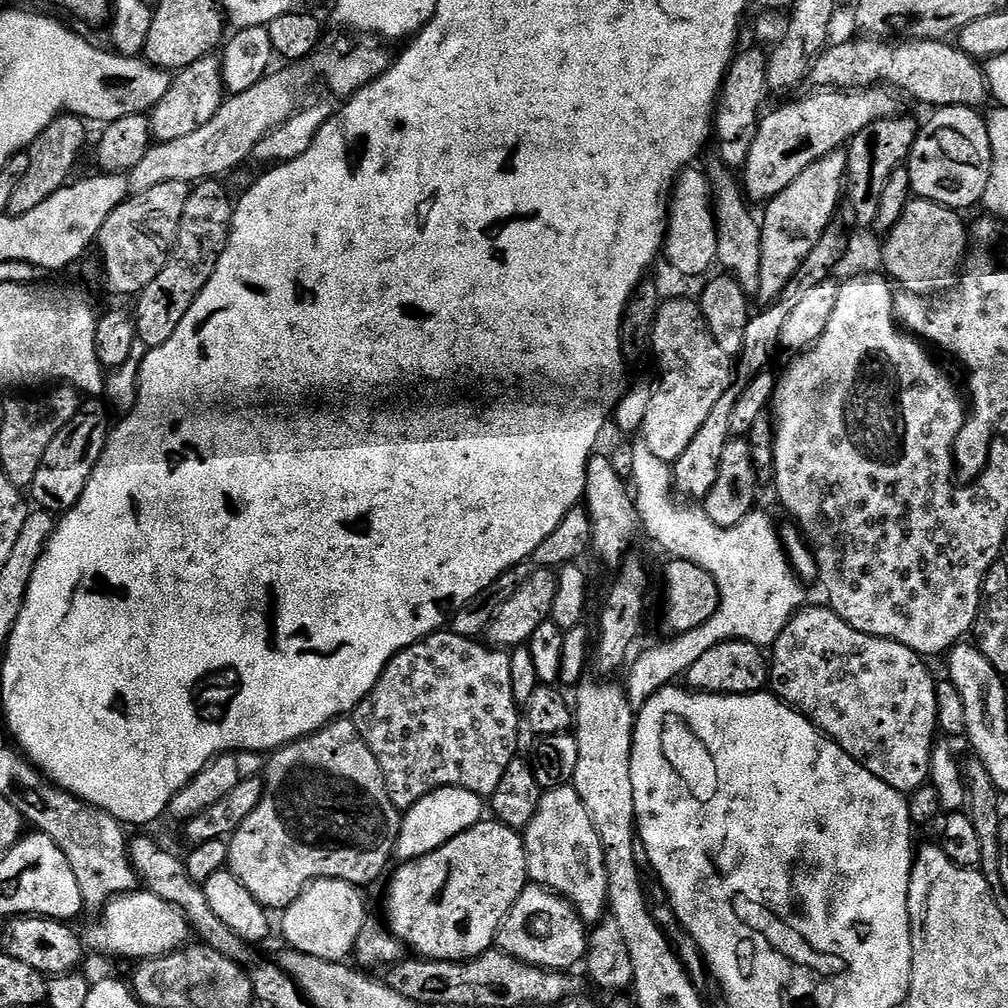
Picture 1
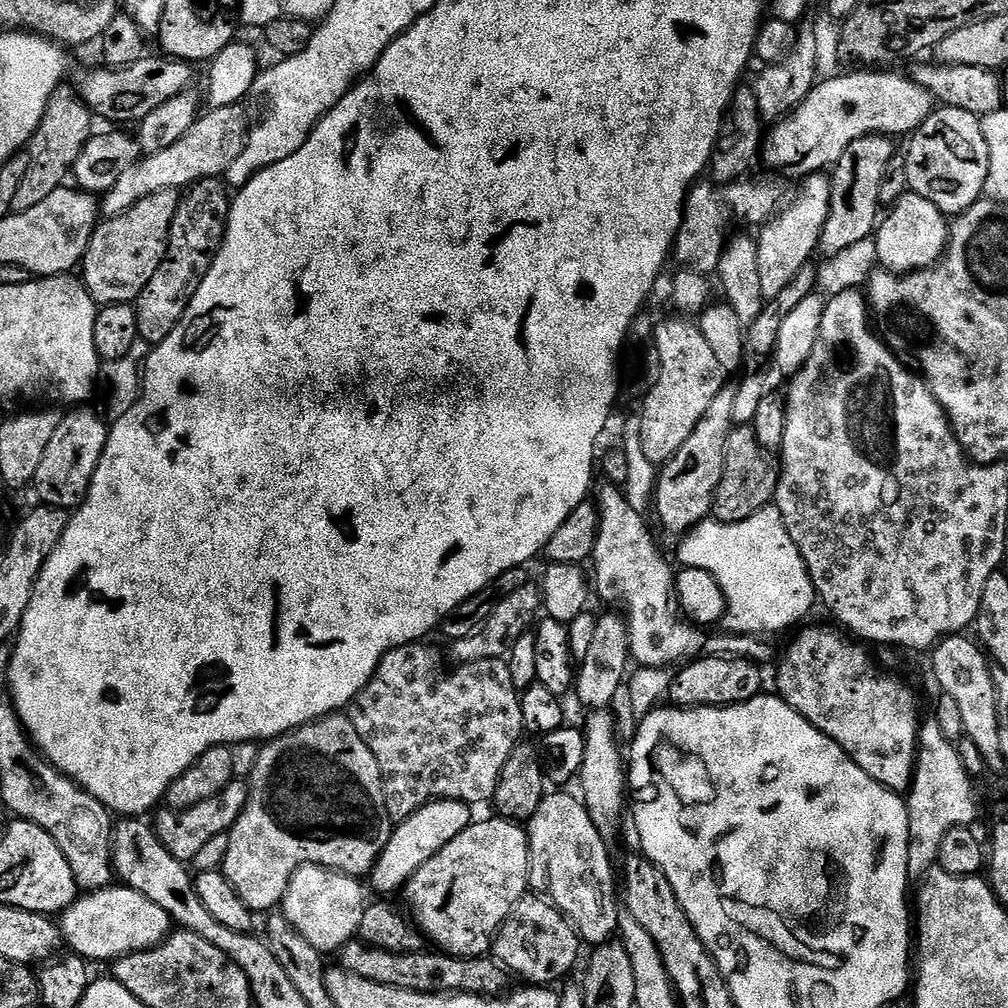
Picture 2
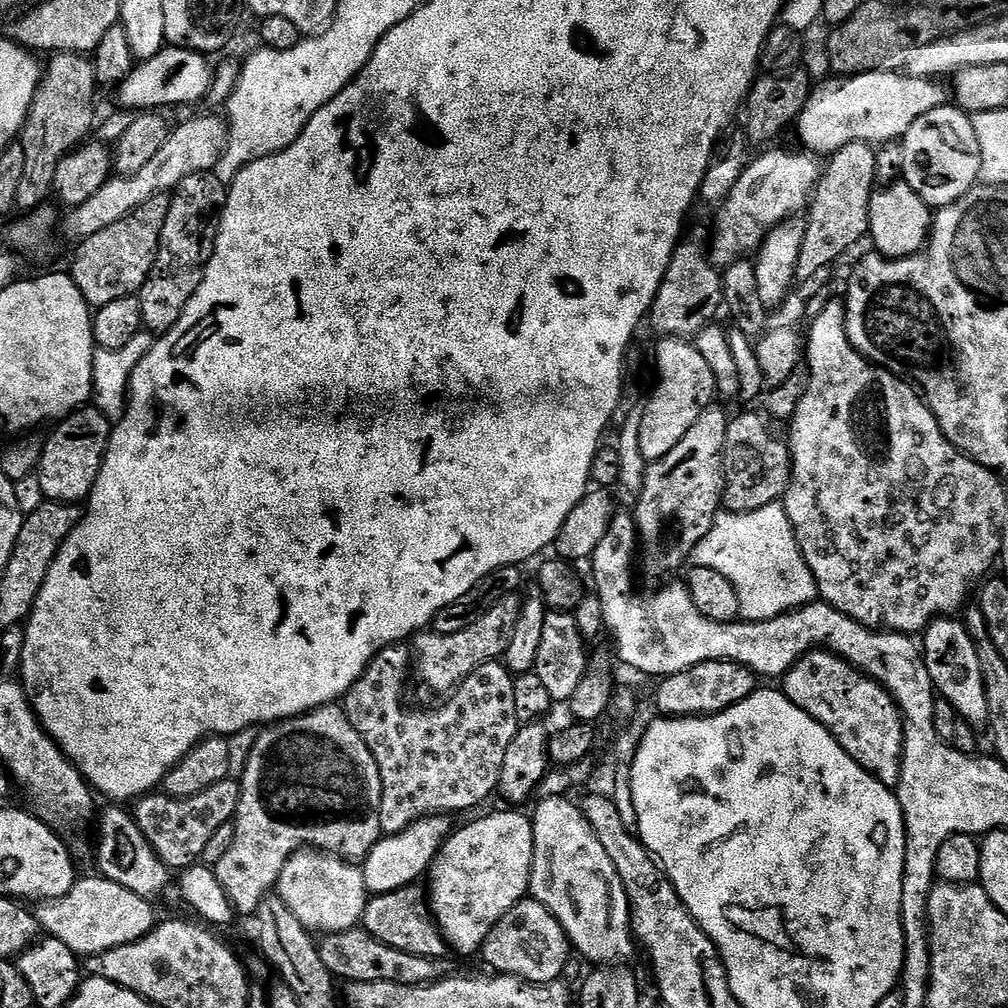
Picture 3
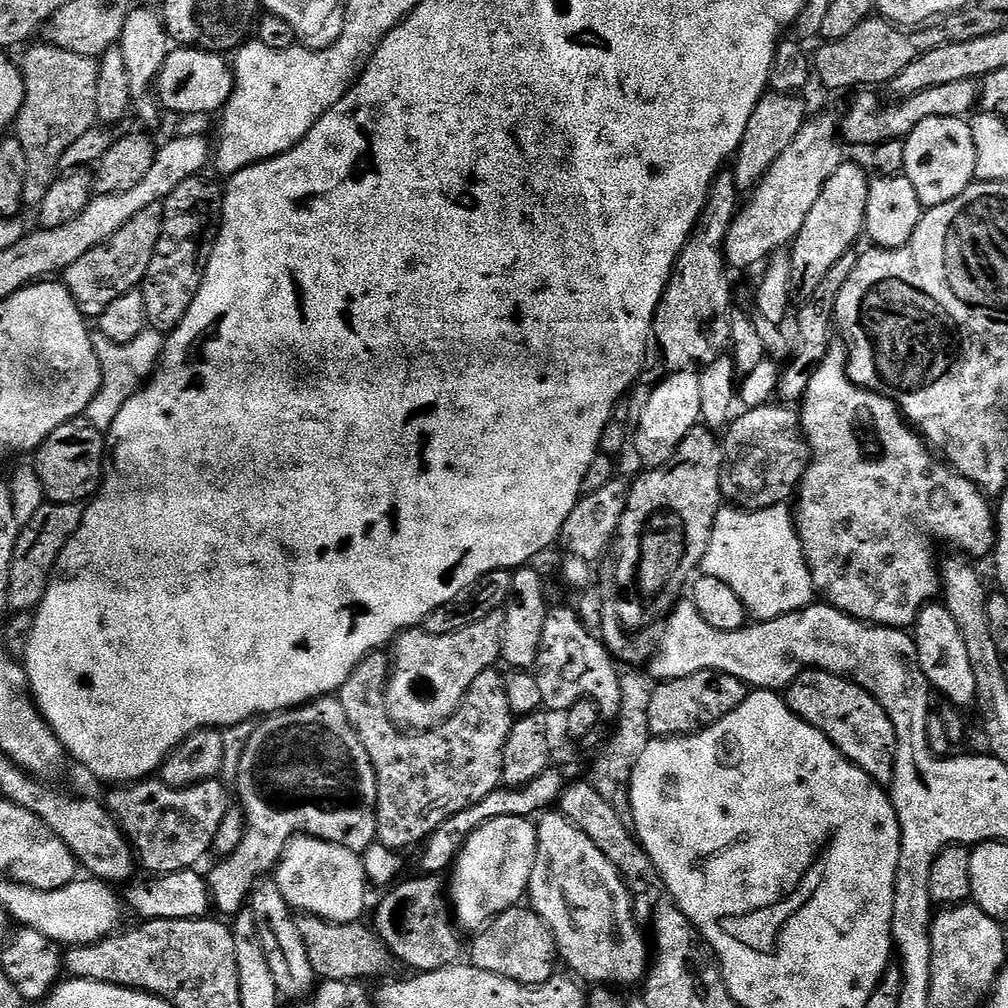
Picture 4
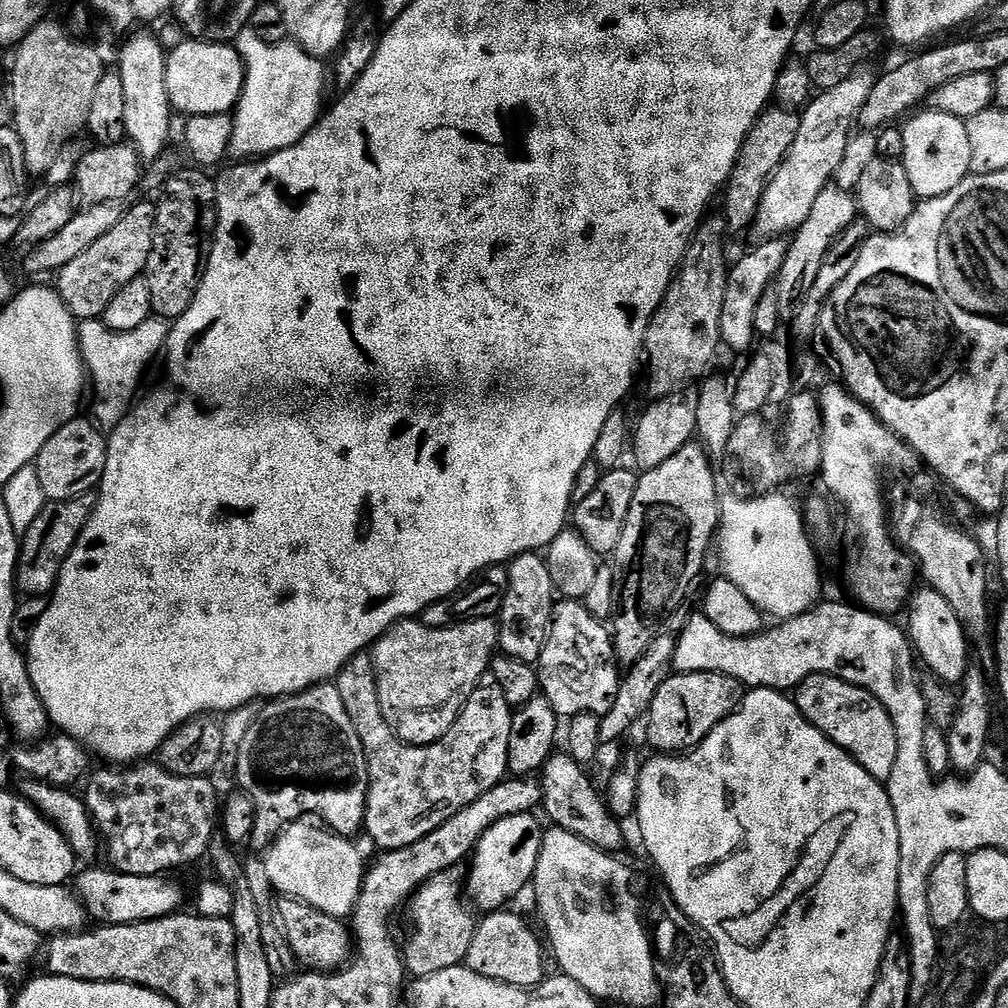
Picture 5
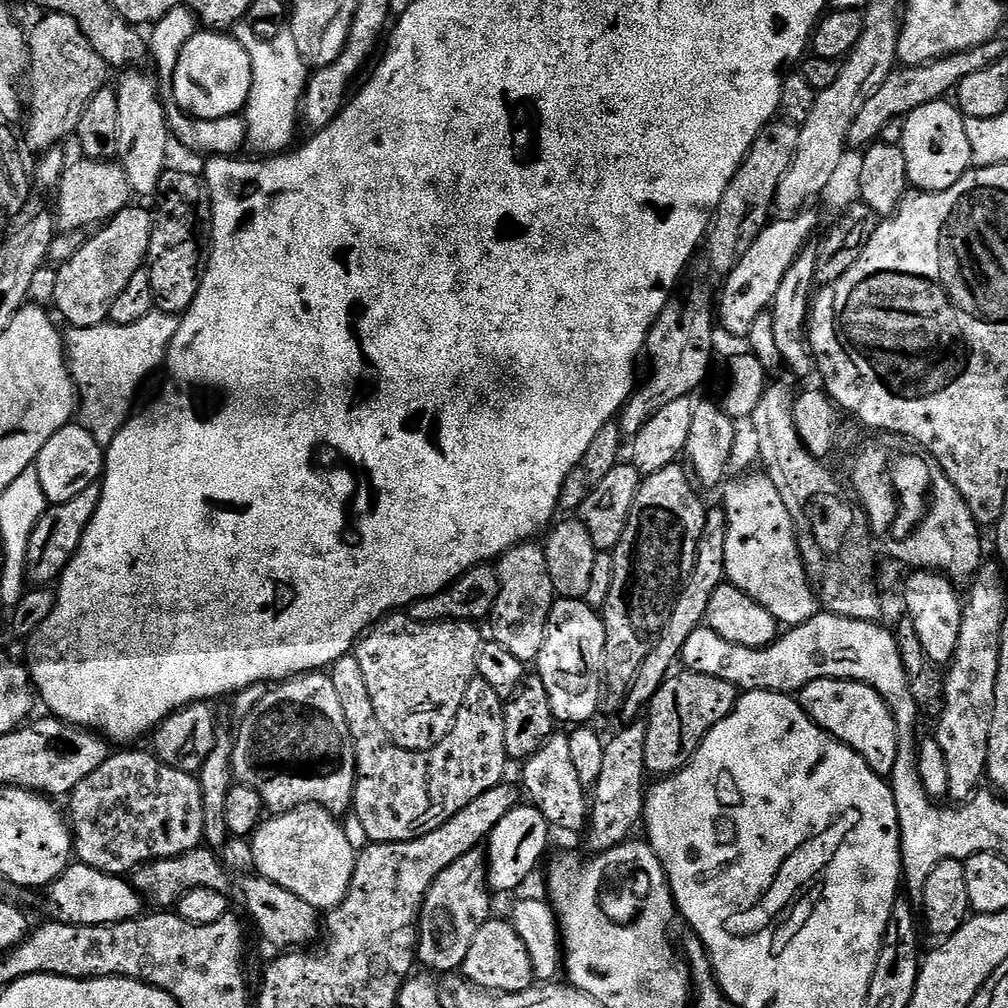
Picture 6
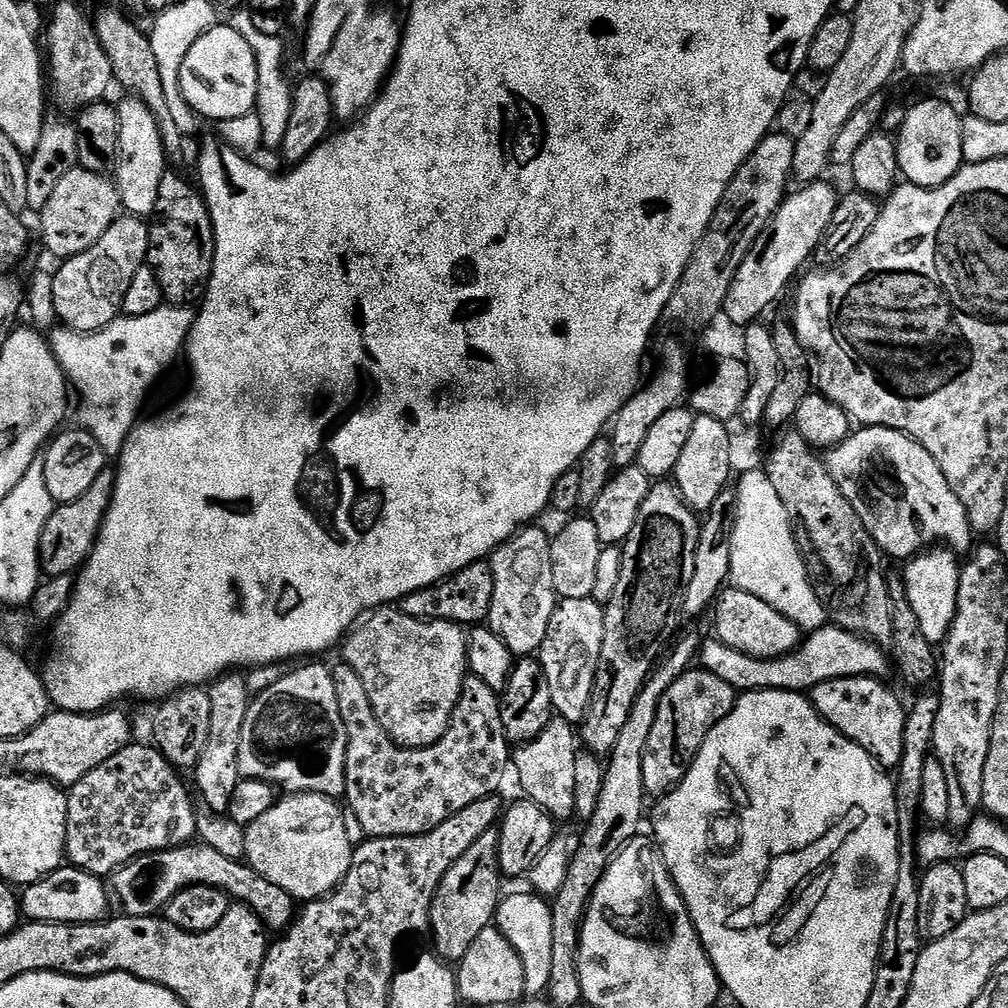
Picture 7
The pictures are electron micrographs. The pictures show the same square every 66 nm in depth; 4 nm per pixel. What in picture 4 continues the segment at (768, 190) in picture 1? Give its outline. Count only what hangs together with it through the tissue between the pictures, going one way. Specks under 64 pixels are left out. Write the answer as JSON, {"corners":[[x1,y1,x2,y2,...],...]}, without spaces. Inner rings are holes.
{"corners":[[975,80,946,82,943,86,930,86,930,90,922,90,920,94,897,99,892,102,896,104,888,104,885,108,872,92,875,91,857,91,844,120,842,116,842,136,847,143,849,140,852,144,875,146,887,140,904,140,914,130,914,126,918,126,918,122,926,122,926,118,967,117,977,107,980,85]]}

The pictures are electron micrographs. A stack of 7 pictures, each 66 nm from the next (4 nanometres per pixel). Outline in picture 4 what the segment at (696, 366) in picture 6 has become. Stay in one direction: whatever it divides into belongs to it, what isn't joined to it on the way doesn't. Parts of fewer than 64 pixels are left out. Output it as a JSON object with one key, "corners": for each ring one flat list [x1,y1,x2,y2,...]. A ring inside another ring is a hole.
{"corners":[[722,170,712,179,712,185,706,198,706,206,686,242,682,246,680,257,672,267,672,277,668,280,666,290,656,307,656,313,652,319,652,336,660,343,660,348,664,351,664,360,672,370,688,370,692,364,707,366,713,364,725,355,730,344,730,332,727,327,720,328,720,323,724,320,724,315,728,312,728,307,732,304,732,284,728,281,730,269,724,258,724,243,726,234,736,213,742,204,742,193,736,185,734,174,730,170]]}

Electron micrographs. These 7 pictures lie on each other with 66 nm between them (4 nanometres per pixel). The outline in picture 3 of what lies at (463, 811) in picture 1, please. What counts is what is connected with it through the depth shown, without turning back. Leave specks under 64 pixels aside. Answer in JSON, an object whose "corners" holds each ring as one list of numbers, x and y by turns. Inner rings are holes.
{"corners":[[447,815,427,816,398,834,380,839,374,846,374,850,370,850,370,854,362,861,368,893,372,896,381,896,405,888,407,884,416,884,419,876,423,877,431,869,433,860,440,853,440,847,452,835,454,824,448,820,451,819]]}

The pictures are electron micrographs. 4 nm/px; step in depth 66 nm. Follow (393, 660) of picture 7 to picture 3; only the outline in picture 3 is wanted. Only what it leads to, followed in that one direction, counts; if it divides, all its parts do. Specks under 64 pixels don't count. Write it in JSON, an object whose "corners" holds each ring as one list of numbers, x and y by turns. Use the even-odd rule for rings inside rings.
{"corners":[[513,594,494,602,484,615,478,617,466,630,457,632,433,632,424,630,411,641,410,652,414,657,414,676,424,688,432,692,451,693,463,680,478,666,491,664,503,657,506,646,512,637,516,625,516,617,520,614,522,600,519,595]]}

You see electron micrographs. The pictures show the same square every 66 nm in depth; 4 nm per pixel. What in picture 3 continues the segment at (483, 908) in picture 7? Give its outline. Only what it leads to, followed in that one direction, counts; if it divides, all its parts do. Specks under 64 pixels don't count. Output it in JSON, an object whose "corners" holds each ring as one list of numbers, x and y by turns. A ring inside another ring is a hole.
{"corners":[[407,884,405,888,390,894,372,896,364,911,362,926,374,938,378,938,378,942,386,942,386,946,394,946,394,950,406,950,406,954,438,960,447,957,450,949,439,926,429,916,430,904,425,889,416,884]]}

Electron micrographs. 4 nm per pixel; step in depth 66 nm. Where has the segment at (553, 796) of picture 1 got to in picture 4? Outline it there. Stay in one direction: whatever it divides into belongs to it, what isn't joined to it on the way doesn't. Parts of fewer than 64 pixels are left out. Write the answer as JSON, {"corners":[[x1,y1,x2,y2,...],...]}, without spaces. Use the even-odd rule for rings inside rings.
{"corners":[[558,810,543,813,536,824,536,861,526,896,529,901,532,899,532,911,544,919,556,939,559,959,563,963,565,960,581,981,589,980,592,986,639,985,643,981,650,963,650,948,637,925,632,895,606,854,602,854,602,850,598,850,598,846,594,846,594,842,590,842,590,838]]}

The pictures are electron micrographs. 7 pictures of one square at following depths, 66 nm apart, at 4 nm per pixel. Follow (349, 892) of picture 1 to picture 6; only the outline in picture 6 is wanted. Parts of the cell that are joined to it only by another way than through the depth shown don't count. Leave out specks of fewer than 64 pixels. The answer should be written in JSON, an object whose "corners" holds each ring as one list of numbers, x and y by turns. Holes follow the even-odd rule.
{"corners":[[304,804,300,808,265,819,250,837,256,872,270,882,278,882,278,886,286,886,290,894,298,894,298,898,310,902,310,906,317,910,337,908,348,893,358,852,357,849,352,849,351,838,344,833,343,826,336,820,339,819,334,818,333,813,317,804]]}

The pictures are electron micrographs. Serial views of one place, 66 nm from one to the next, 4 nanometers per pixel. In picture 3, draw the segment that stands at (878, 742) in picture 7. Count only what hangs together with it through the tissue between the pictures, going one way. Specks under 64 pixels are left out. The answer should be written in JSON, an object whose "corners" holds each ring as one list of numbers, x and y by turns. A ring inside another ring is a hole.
{"corners":[[827,650,808,652,782,678,782,691,794,706,817,720,872,776,895,789,900,781,900,763,904,749,904,718,900,708,884,687,859,672,843,658]]}

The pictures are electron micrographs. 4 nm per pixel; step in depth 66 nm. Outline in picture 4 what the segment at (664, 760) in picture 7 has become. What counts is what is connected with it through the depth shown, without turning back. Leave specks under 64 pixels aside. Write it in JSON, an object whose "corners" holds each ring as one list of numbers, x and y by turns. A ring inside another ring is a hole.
{"corners":[[699,672,686,678,666,680,652,689,649,706,649,724,653,737,690,736,714,722,726,718,748,697,750,689,738,678,725,672]]}

